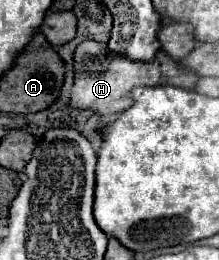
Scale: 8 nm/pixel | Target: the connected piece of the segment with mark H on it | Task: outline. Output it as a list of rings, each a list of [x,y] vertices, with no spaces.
[[[84,40],[78,44],[74,50],[74,86],[68,104],[78,110],[90,110],[106,120],[114,118],[120,114],[124,108],[130,106],[128,92],[136,86],[160,86],[160,84],[170,84],[178,88],[188,88],[192,90],[192,82],[196,82],[196,74],[186,72],[178,66],[178,62],[170,60],[168,54],[162,50],[156,52],[156,58],[152,62],[140,62],[132,60],[124,54],[110,52],[106,44],[96,42],[96,40]]]

